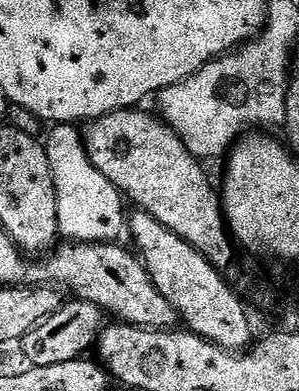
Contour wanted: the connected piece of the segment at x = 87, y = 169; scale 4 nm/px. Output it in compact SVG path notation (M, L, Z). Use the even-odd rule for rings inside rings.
M56 124L49 129L44 136L46 153L48 154L48 166L52 166L52 182L56 190L56 214L58 215L58 231L67 241L80 244L108 244L119 239L121 232L128 228L128 212L122 209L124 197L118 191L86 154L86 143L79 129L73 124Z

